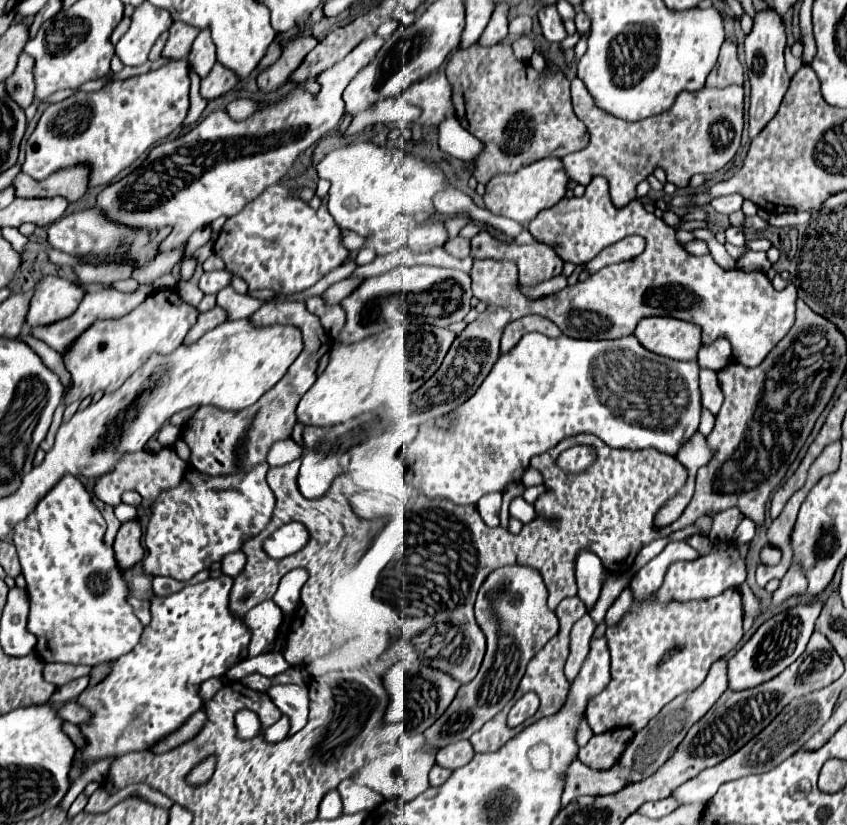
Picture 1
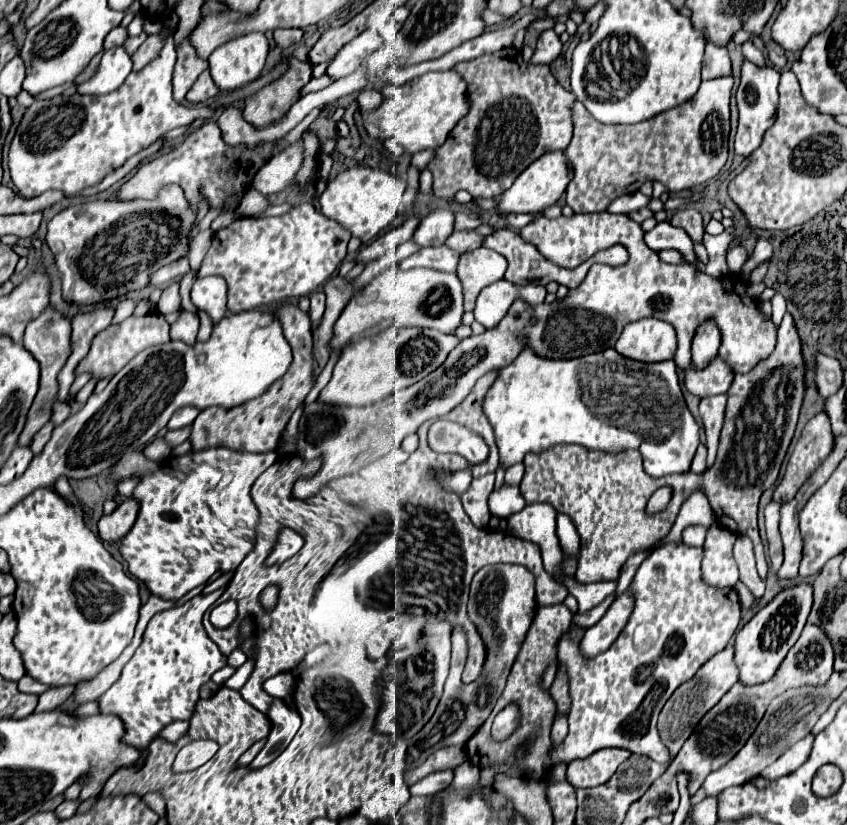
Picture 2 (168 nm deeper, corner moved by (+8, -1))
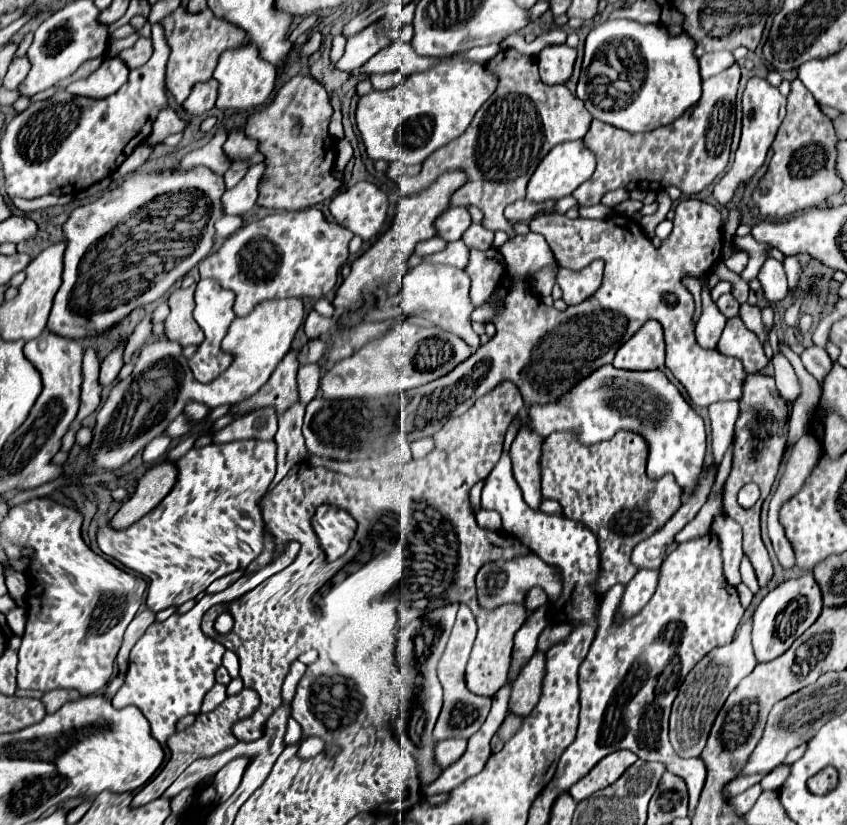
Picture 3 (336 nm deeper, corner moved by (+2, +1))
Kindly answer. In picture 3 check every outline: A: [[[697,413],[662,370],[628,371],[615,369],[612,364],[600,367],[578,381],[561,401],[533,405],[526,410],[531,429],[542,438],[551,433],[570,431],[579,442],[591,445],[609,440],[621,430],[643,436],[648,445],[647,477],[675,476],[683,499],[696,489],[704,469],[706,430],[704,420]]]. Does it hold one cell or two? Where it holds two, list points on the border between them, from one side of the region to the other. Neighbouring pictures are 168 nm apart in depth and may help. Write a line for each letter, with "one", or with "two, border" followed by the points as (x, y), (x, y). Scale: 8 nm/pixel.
A: one

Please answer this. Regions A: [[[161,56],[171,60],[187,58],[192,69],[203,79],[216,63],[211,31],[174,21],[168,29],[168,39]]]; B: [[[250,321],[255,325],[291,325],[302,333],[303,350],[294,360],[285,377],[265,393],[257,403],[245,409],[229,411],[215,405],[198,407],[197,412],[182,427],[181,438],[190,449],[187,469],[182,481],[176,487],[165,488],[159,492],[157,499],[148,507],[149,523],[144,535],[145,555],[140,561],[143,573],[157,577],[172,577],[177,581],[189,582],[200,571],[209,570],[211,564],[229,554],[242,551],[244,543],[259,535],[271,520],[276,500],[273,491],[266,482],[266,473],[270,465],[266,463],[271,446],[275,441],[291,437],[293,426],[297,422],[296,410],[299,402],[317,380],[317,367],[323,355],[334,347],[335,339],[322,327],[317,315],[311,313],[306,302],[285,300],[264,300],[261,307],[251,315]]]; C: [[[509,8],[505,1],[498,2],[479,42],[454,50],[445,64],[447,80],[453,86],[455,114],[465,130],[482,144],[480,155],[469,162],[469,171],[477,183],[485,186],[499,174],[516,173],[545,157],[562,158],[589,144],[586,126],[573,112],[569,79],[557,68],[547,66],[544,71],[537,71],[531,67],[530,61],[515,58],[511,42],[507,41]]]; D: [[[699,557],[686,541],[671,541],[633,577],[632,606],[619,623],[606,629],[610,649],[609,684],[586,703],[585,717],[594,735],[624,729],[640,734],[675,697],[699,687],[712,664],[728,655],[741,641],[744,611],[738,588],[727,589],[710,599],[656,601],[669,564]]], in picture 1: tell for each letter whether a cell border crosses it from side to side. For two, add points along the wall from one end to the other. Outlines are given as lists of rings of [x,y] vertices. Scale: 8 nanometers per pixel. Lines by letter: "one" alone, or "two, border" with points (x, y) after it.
A: two, border (200, 29), (193, 39), (187, 58)
B: two, border (265, 462), (260, 462), (246, 471), (215, 475), (201, 472), (194, 466), (189, 465)
C: two, border (506, 41), (499, 41), (488, 46), (477, 44)
D: one

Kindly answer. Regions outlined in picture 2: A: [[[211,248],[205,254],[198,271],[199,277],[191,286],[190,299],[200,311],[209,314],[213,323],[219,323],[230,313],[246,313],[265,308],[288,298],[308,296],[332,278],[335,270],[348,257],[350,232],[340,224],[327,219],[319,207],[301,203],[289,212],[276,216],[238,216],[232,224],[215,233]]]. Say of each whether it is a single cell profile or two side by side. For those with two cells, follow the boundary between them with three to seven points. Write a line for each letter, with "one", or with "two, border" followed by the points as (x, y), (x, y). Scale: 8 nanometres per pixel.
A: two, border (199, 277), (217, 274), (224, 280), (227, 288), (226, 308), (229, 311)

